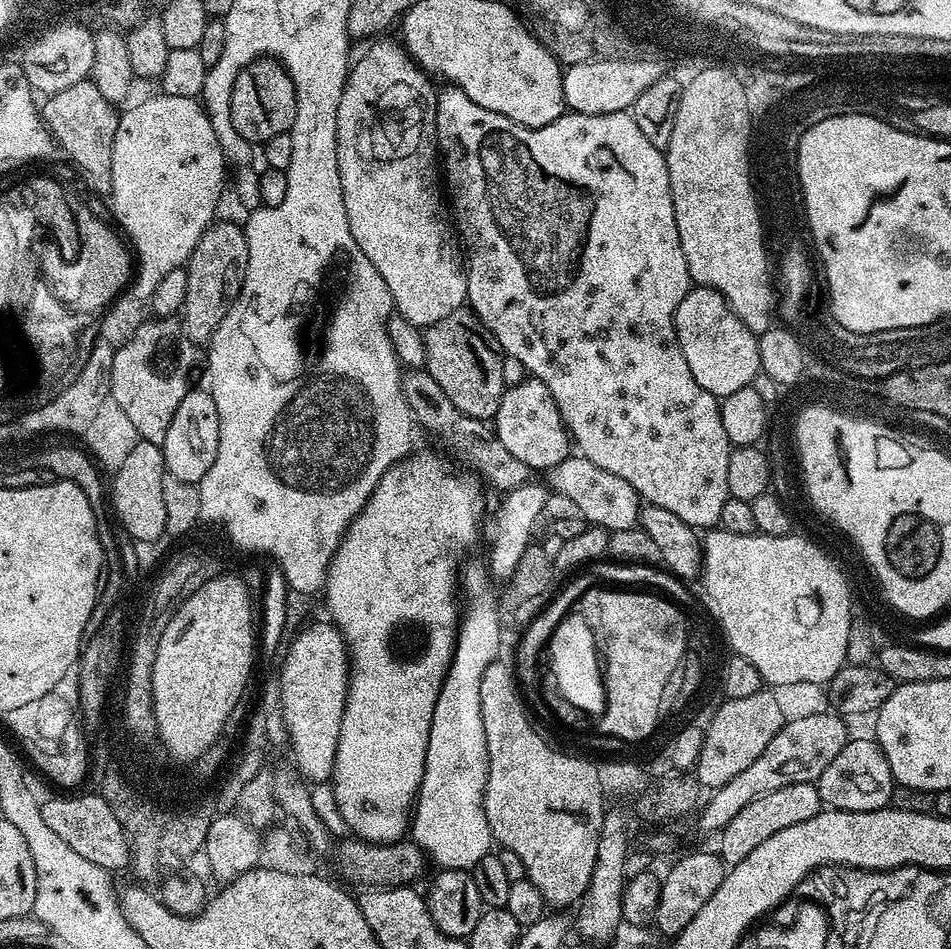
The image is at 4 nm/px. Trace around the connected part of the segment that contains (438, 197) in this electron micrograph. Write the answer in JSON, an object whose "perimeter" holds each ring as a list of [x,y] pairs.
{"perimeter":[[[376,38],[367,46],[368,53],[360,61],[353,63],[348,70],[348,78],[342,90],[342,102],[338,102],[338,130],[336,131],[336,149],[338,150],[338,170],[342,178],[342,198],[346,202],[346,216],[350,222],[350,232],[354,234],[354,242],[374,262],[374,270],[382,274],[386,286],[392,295],[395,311],[406,317],[417,326],[427,326],[438,322],[438,318],[446,318],[446,314],[454,314],[454,310],[465,307],[468,299],[468,273],[462,259],[462,244],[446,203],[446,192],[442,187],[442,172],[438,167],[438,145],[436,143],[436,92],[432,88],[433,81],[427,72],[408,55],[399,39],[384,40]]]}

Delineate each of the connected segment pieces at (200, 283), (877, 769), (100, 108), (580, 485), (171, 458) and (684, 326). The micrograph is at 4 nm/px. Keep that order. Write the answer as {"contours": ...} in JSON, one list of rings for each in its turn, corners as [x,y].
{"contours":[[[[239,223],[209,224],[202,238],[198,238],[186,265],[188,281],[182,309],[182,332],[193,344],[204,346],[211,341],[222,318],[226,318],[242,290],[247,265],[248,239],[244,237],[243,227]]],[[[849,739],[842,750],[838,750],[834,762],[822,770],[815,780],[816,789],[820,795],[820,803],[825,809],[838,812],[873,812],[879,808],[887,808],[893,803],[892,788],[894,781],[890,762],[886,762],[886,754],[875,739]]],[[[91,79],[51,93],[42,104],[44,124],[52,134],[55,147],[60,148],[88,175],[88,184],[98,195],[107,197],[112,191],[112,155],[118,130],[117,105],[107,100]]],[[[570,454],[566,459],[547,471],[547,485],[551,491],[573,499],[580,512],[579,517],[593,527],[607,532],[617,532],[635,527],[639,523],[642,501],[624,478],[603,470],[579,454]]],[[[190,390],[186,398],[182,398],[178,410],[174,410],[174,418],[170,421],[170,430],[166,430],[163,442],[164,467],[167,475],[182,478],[182,482],[199,485],[200,479],[214,466],[214,458],[220,445],[220,419],[218,406],[214,402],[211,391],[196,392]]],[[[703,286],[689,287],[686,298],[678,302],[676,337],[690,374],[706,391],[717,398],[749,387],[760,371],[760,342],[754,333],[732,313],[721,292]]]]}

